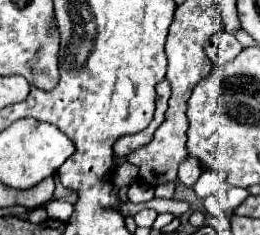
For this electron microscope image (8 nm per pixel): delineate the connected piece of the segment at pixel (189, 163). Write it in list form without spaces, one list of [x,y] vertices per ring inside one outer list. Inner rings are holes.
[[[187,156],[179,164],[179,180],[185,186],[193,186],[197,182],[197,178],[201,176],[201,172],[203,172],[203,164],[197,158],[193,158],[193,156]]]

